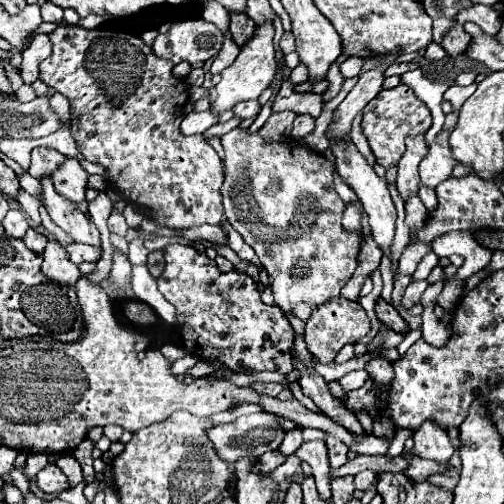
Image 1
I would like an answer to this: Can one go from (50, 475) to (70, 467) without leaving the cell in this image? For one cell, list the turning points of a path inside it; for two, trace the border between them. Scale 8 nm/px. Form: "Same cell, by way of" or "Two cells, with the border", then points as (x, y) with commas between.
Two cells, with the border (56, 464), (62, 470), (62, 473), (64, 473), (64, 475), (66, 475), (66, 477), (68, 478), (70, 488)

